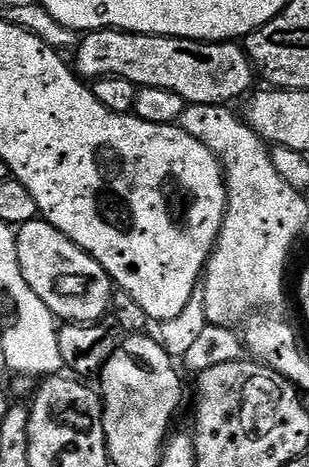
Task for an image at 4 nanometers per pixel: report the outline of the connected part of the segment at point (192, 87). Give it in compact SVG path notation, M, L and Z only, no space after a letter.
M89 33L82 39L85 40L77 51L75 71L85 81L120 80L133 89L149 88L175 94L182 104L195 107L233 105L236 99L244 100L254 90L255 68L250 56L246 52L244 55L237 45L201 45L196 48L198 51L188 51L185 48L188 46L178 45L172 39L150 39L124 33Z

